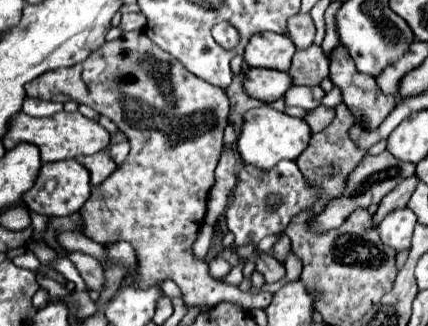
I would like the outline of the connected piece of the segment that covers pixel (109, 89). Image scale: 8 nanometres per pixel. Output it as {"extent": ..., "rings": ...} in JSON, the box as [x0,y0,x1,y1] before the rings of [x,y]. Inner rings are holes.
{"extent":[27,31,271,309],"rings":[[[143,31],[123,33],[121,39],[107,41],[97,53],[91,53],[85,63],[77,63],[65,69],[53,69],[33,79],[27,85],[29,97],[41,97],[47,101],[75,101],[85,103],[99,115],[109,117],[119,131],[123,131],[131,143],[127,159],[105,179],[101,185],[93,187],[89,201],[79,209],[83,219],[83,233],[97,243],[107,241],[129,241],[137,249],[139,269],[137,285],[149,287],[157,281],[173,279],[185,293],[187,309],[217,305],[219,301],[237,301],[243,309],[265,309],[271,301],[269,291],[243,293],[239,287],[221,283],[211,277],[209,267],[203,259],[193,255],[193,243],[203,225],[207,211],[207,193],[215,183],[215,167],[219,163],[219,153],[223,149],[223,129],[229,117],[229,97],[225,89],[215,87],[191,71],[185,69],[181,61],[159,49]]]}

